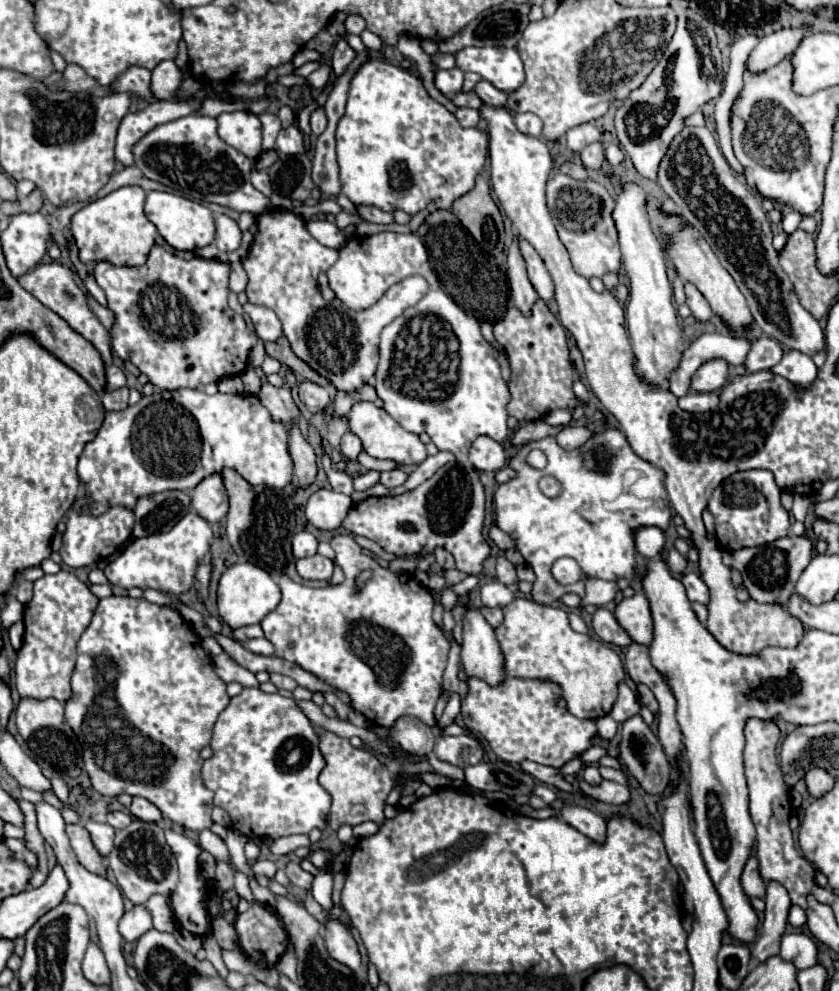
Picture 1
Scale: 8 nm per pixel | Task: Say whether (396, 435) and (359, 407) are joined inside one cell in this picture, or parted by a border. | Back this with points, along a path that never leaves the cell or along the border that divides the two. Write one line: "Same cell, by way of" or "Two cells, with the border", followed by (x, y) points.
Same cell, by way of (379, 422)

